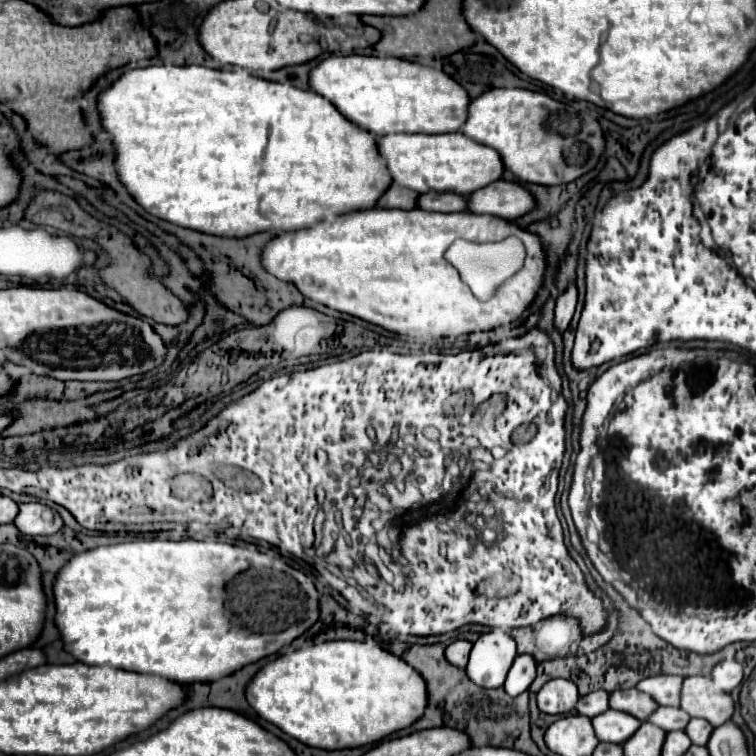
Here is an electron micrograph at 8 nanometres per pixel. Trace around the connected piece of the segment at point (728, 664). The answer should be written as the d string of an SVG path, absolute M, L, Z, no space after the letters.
M726 659L726 661L718 663L718 665L714 667L714 671L712 671L712 679L714 679L724 691L732 691L734 687L738 687L740 681L742 681L742 677L744 677L744 669L742 669L742 665L740 665L738 661L734 661L734 659Z

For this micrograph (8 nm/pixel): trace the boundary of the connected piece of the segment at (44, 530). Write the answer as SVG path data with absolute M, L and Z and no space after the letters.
M24 503L14 519L14 525L24 535L54 535L64 527L62 517L48 505Z

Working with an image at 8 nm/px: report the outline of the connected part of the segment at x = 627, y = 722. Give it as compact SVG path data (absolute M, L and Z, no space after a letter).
M608 709L602 715L594 717L592 725L594 725L594 731L600 741L624 743L638 731L638 727L642 723L634 715L628 715L628 713L616 711L616 709Z

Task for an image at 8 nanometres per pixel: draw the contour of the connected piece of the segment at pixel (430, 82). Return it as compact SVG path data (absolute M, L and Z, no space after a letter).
M328 57L310 73L310 89L330 99L352 123L384 137L390 133L456 133L468 119L470 95L444 71L398 57Z

